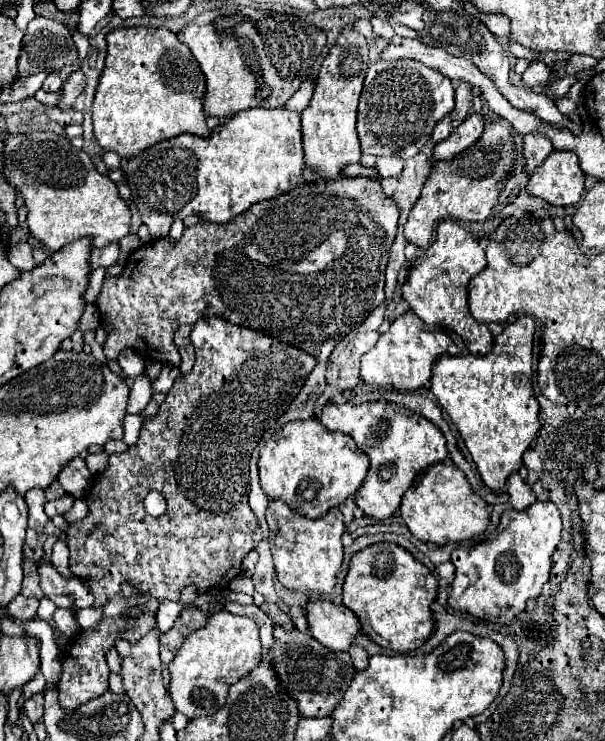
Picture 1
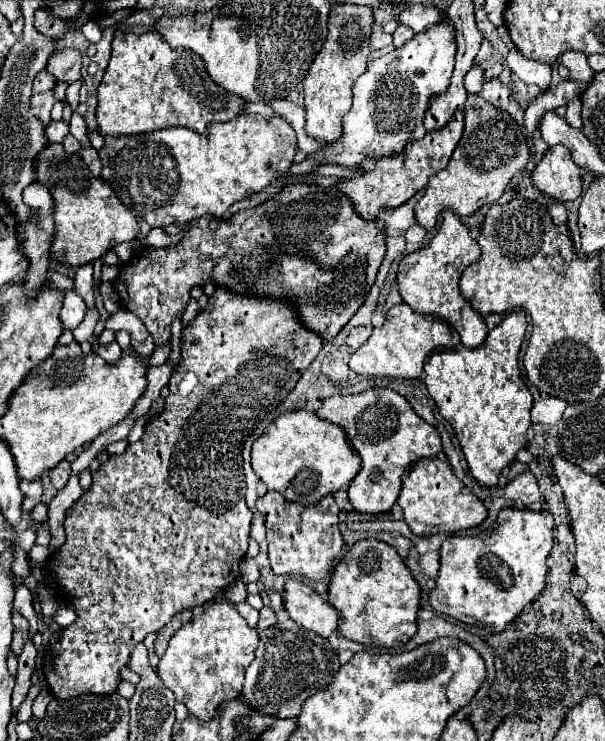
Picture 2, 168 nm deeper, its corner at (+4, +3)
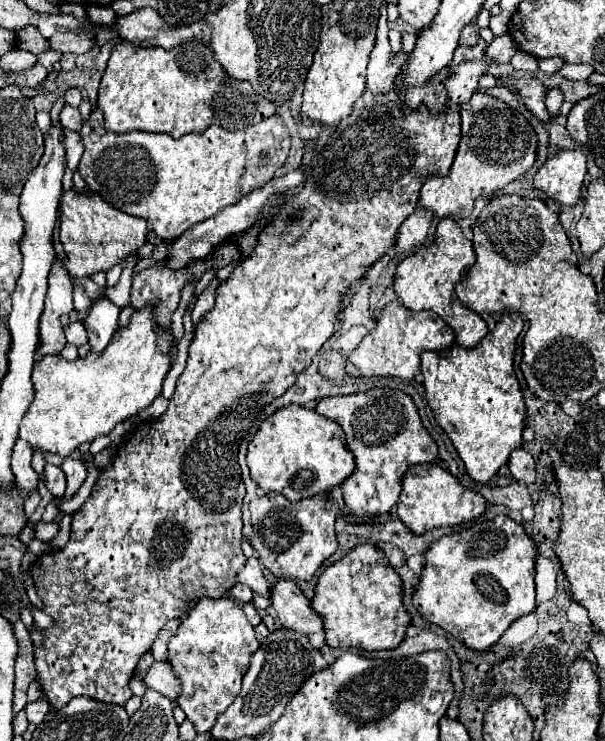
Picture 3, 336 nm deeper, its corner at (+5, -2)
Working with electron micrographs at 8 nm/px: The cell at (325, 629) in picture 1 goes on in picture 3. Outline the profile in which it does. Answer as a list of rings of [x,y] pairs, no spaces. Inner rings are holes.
[[[279,580],[271,588],[271,606],[275,608],[281,626],[299,634],[323,632],[323,618],[311,608],[311,602],[293,580]]]

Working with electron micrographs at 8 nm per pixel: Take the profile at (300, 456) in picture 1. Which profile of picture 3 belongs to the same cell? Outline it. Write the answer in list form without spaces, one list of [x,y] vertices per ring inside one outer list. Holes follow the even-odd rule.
[[[297,404],[277,410],[261,424],[249,442],[247,464],[257,486],[265,492],[279,492],[291,502],[329,492],[355,470],[355,458],[345,444],[339,424]]]

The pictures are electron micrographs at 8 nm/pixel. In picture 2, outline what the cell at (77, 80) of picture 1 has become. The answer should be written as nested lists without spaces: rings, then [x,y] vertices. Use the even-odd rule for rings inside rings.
[[[74,47],[56,49],[46,63],[46,71],[52,73],[58,81],[66,83],[74,83],[76,79],[80,79],[80,69],[82,69],[80,51]]]

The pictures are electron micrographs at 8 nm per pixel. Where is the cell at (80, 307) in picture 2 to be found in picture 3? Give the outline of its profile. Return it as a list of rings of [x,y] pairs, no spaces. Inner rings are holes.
[[[71,322],[65,326],[65,336],[67,336],[67,342],[75,344],[75,346],[83,346],[87,344],[87,330],[83,328],[81,322]]]

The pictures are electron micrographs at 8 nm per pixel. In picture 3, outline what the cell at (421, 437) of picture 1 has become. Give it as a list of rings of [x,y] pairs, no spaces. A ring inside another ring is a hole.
[[[373,388],[351,396],[331,396],[323,398],[315,410],[343,428],[347,446],[357,458],[355,472],[341,484],[343,500],[355,516],[391,512],[399,500],[401,480],[407,468],[439,458],[439,448],[423,428],[413,400],[401,390]]]

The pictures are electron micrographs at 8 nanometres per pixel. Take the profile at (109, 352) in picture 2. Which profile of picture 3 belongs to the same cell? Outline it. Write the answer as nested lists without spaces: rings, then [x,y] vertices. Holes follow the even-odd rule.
[[[105,294],[93,302],[93,308],[85,320],[91,352],[101,354],[107,348],[117,328],[117,318],[119,318],[119,308]]]

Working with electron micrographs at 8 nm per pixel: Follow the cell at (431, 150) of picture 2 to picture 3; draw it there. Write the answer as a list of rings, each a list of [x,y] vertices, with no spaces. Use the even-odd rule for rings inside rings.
[[[419,108],[419,110],[411,110],[403,120],[389,116],[389,118],[377,120],[373,124],[351,124],[341,132],[341,136],[331,136],[329,142],[325,144],[325,148],[319,152],[317,160],[313,162],[313,172],[311,172],[309,180],[305,182],[305,186],[285,202],[285,206],[275,214],[273,222],[261,230],[253,252],[241,264],[237,264],[233,268],[233,272],[229,274],[229,278],[217,288],[213,310],[209,310],[205,314],[203,322],[197,324],[193,342],[189,346],[187,366],[177,380],[177,388],[169,400],[167,412],[161,418],[157,418],[155,422],[139,424],[137,430],[119,446],[117,456],[111,462],[111,466],[99,474],[89,500],[75,512],[73,522],[71,522],[71,540],[69,540],[67,548],[51,550],[51,552],[39,556],[39,560],[31,568],[31,576],[35,582],[37,594],[43,602],[43,612],[55,620],[55,626],[51,626],[43,632],[43,646],[35,650],[37,678],[41,682],[43,694],[49,700],[53,710],[63,708],[75,696],[89,696],[89,698],[95,698],[101,702],[123,706],[131,698],[129,678],[133,676],[139,658],[151,650],[151,644],[157,638],[163,624],[171,618],[183,618],[189,612],[189,608],[193,608],[199,602],[199,598],[223,598],[231,590],[231,586],[237,582],[237,574],[247,562],[247,558],[241,550],[241,528],[243,528],[241,506],[243,506],[243,498],[245,498],[245,486],[241,480],[241,466],[237,460],[239,446],[243,440],[249,440],[255,434],[253,426],[255,426],[261,410],[271,400],[285,394],[285,390],[289,386],[293,386],[297,374],[303,372],[311,364],[311,360],[319,352],[319,348],[333,336],[337,314],[343,308],[343,296],[349,292],[349,286],[353,282],[357,282],[359,278],[363,278],[367,268],[373,262],[377,262],[391,248],[391,244],[395,242],[397,228],[417,208],[419,190],[421,190],[423,182],[431,176],[447,176],[447,172],[453,164],[459,140],[461,140],[459,126],[461,126],[461,118],[459,118],[459,112],[453,108],[447,108],[439,116],[431,116],[427,112],[427,108]],[[289,216],[297,216],[295,222],[287,222]]]

